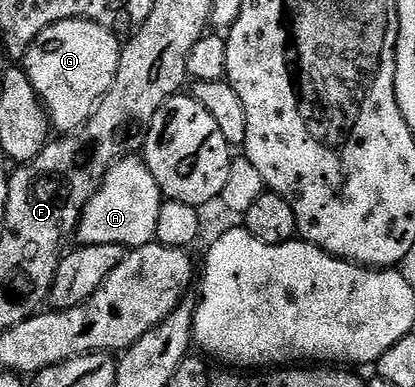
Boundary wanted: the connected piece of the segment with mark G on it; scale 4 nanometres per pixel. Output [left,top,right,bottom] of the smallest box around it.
[23,17,121,135]

